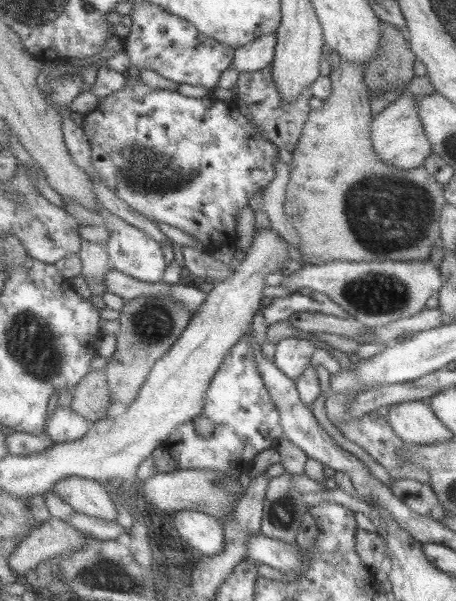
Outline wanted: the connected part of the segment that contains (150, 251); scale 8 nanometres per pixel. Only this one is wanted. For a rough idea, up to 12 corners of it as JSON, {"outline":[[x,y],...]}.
{"outline":[[111,213],[111,269],[140,281],[164,279],[168,262],[159,241]]}

